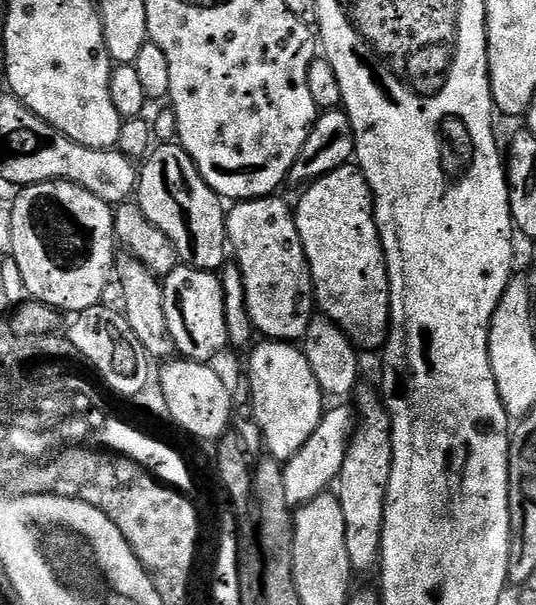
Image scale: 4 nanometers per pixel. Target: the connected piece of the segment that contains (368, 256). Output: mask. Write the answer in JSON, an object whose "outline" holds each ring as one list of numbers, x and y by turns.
{"outline":[[348,163,324,174,319,180,310,181,303,192,306,193,296,203,294,221,300,234,300,242,304,246,310,277,314,280,317,307,350,337,355,347,362,350,381,349,385,345,385,338,390,335,390,326,389,323,382,322,378,328,382,337,370,336,370,304,389,305,390,283,386,269,386,251,382,249,374,217,374,195,370,184,364,178,361,168]]}

